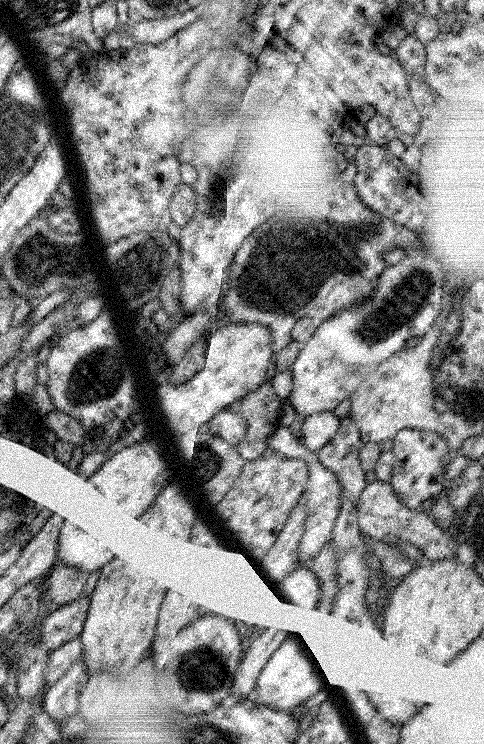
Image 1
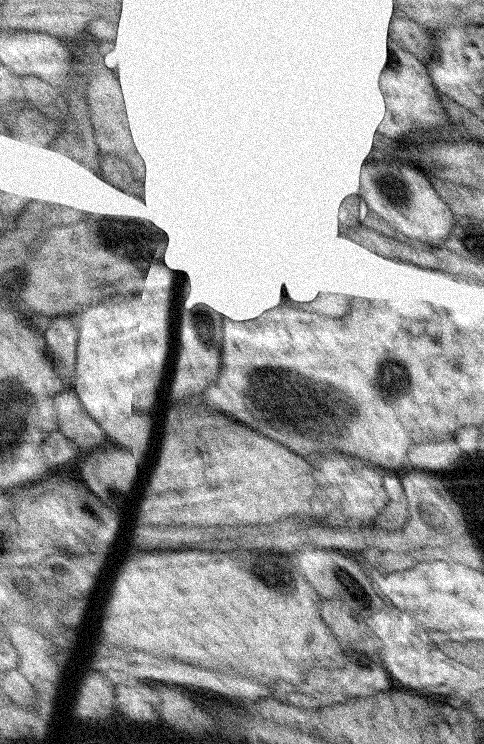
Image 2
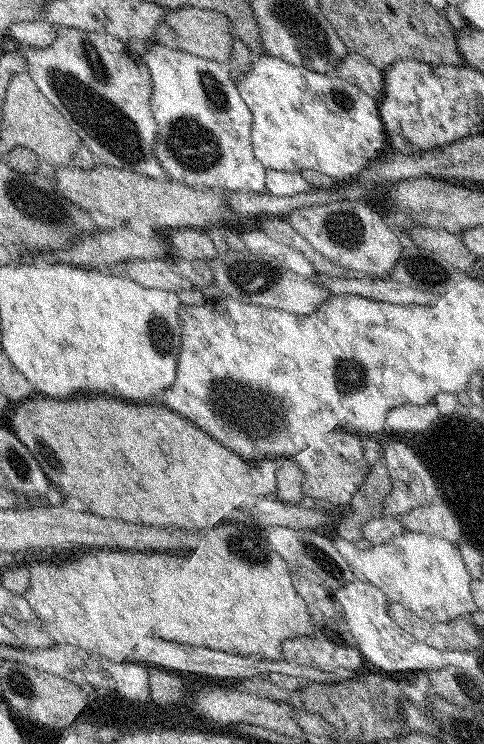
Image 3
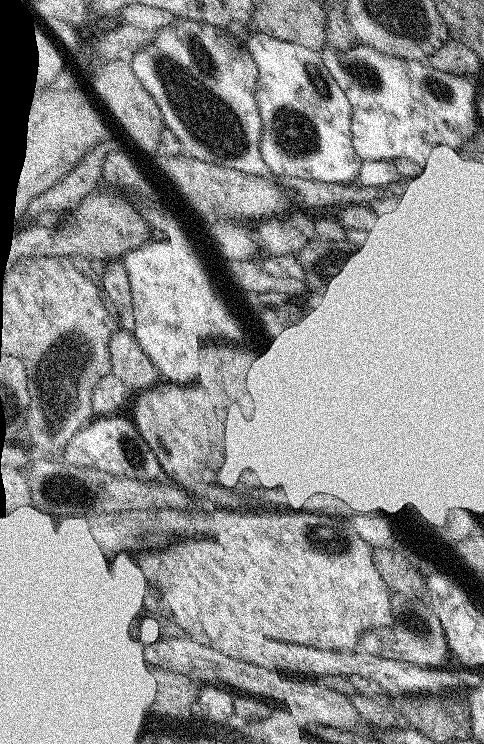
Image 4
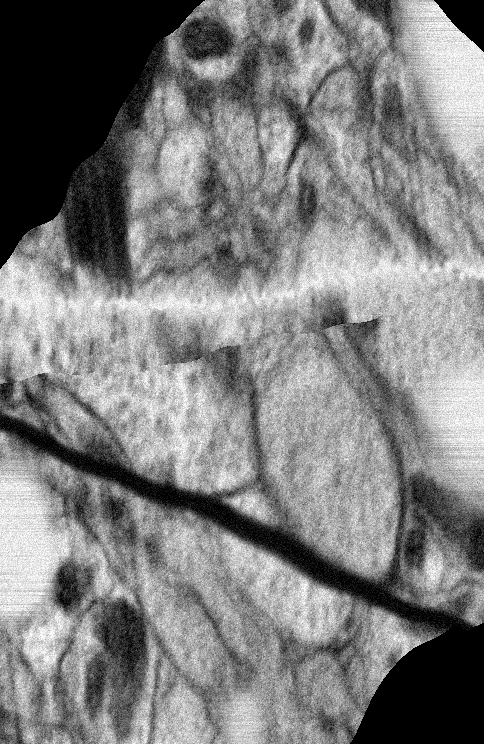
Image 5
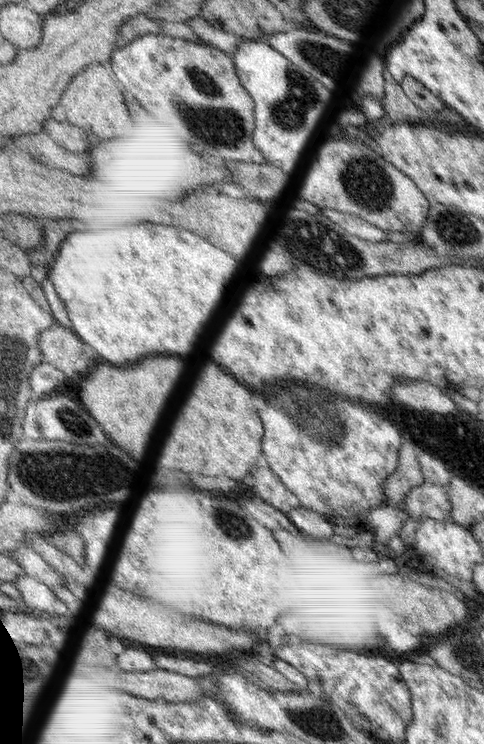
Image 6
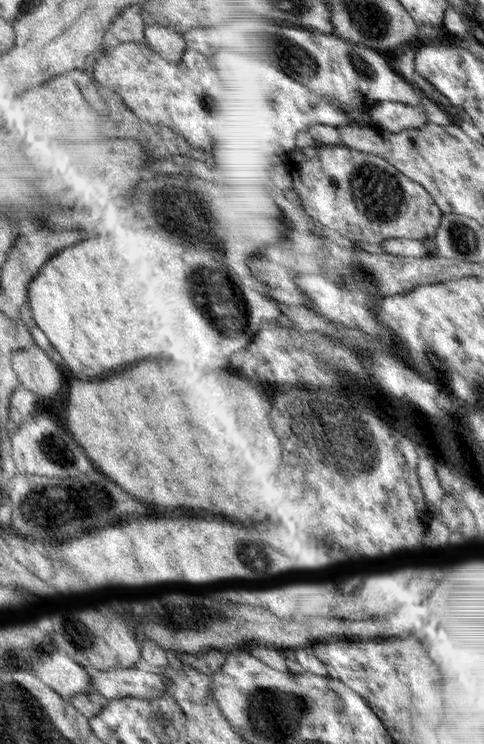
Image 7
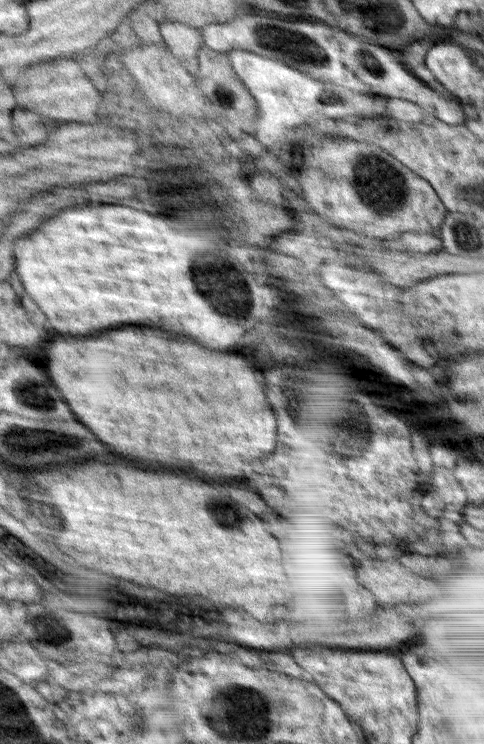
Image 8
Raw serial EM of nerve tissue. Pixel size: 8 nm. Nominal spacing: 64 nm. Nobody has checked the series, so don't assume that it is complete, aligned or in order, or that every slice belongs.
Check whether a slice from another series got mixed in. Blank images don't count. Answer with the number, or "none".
1

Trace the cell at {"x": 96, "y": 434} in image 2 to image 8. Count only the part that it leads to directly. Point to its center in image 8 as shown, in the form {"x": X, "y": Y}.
{"x": 14, "y": 326}

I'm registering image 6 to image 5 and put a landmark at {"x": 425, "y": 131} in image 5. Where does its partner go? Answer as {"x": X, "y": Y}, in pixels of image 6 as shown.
{"x": 299, "y": 743}

